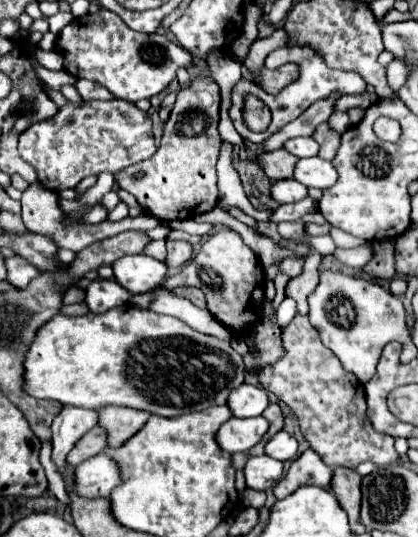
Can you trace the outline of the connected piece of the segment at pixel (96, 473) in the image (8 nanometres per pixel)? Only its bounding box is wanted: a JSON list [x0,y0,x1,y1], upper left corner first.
[75,454,121,498]

